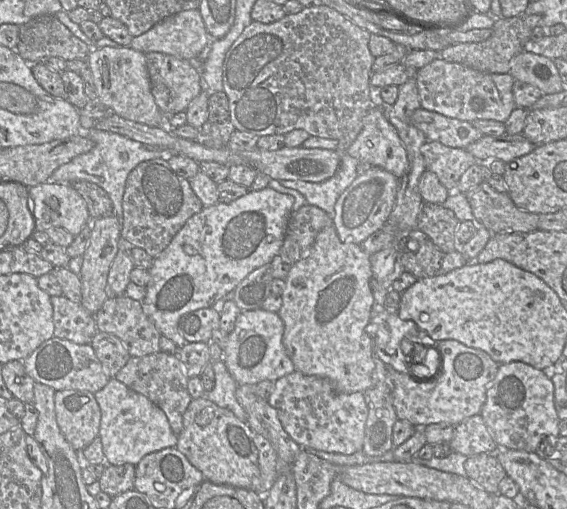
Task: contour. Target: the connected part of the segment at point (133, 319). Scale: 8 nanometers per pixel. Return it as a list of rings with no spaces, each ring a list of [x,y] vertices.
[[[109,296],[95,314],[99,332],[115,335],[132,357],[160,352],[160,337],[152,320],[144,312],[143,304],[122,296]]]

